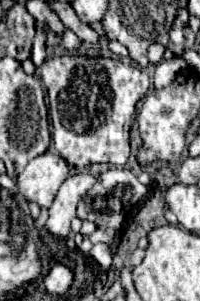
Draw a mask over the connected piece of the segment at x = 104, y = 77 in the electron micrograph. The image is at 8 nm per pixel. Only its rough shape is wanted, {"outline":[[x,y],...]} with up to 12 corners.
{"outline":[[112,58],[40,68],[70,168],[130,156],[148,74]]}

